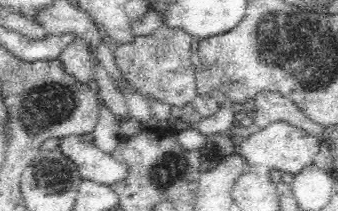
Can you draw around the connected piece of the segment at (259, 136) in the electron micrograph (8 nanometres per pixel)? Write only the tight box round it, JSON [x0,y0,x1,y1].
[235,122,319,174]

